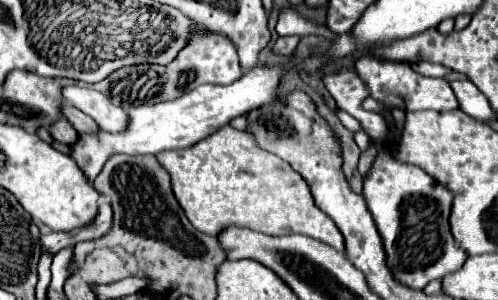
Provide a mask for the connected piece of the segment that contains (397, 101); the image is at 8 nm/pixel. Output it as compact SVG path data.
M362 56L356 60L356 72L360 80L370 90L370 98L386 106L386 112L382 114L388 128L392 124L392 112L402 110L402 112L412 112L412 110L454 110L458 108L456 96L444 78L428 78L418 72L414 72L408 64L392 64L392 62L380 62L370 56Z

